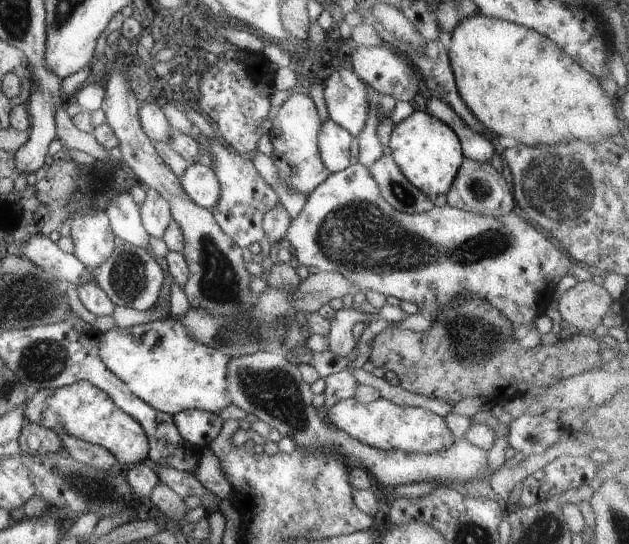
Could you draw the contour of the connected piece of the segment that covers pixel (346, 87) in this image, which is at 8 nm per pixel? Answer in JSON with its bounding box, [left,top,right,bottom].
[323,65,368,138]

